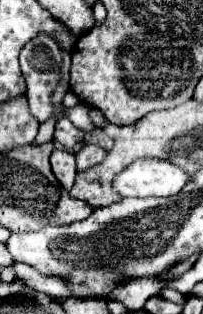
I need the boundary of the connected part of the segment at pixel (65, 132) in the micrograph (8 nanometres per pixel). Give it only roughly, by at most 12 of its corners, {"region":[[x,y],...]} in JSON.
{"region":[[67,117],[55,125],[55,141],[75,147],[85,139]]}

